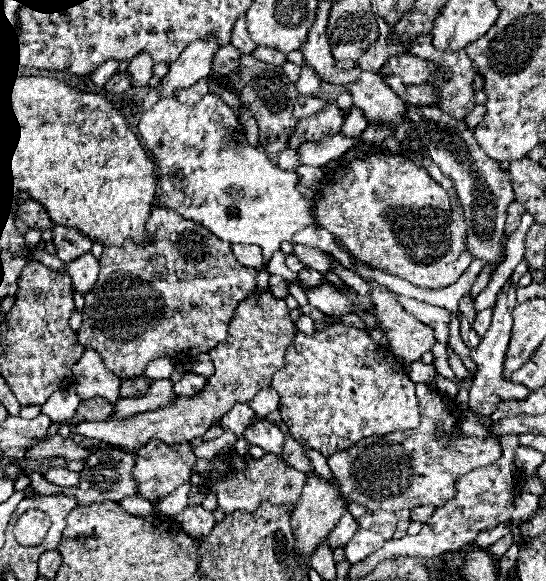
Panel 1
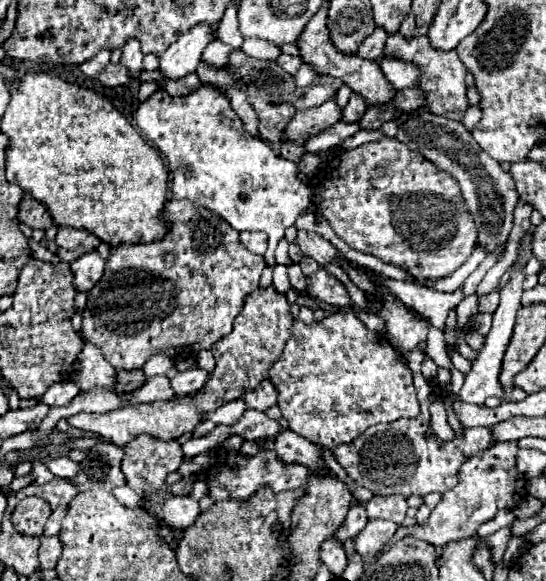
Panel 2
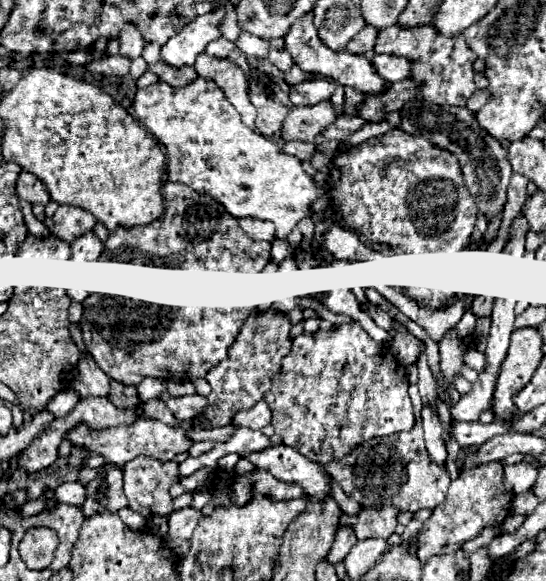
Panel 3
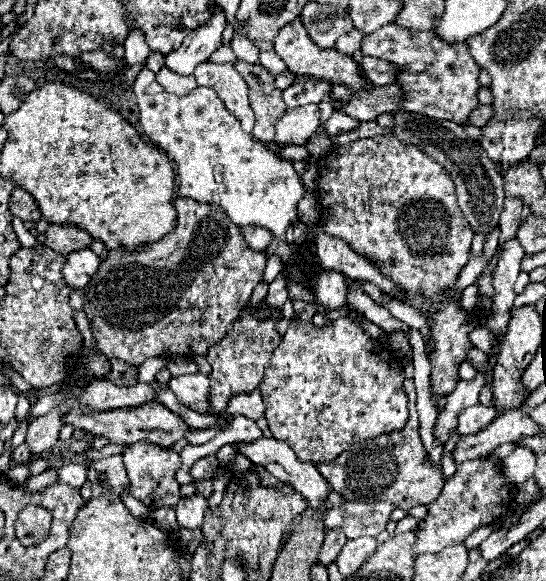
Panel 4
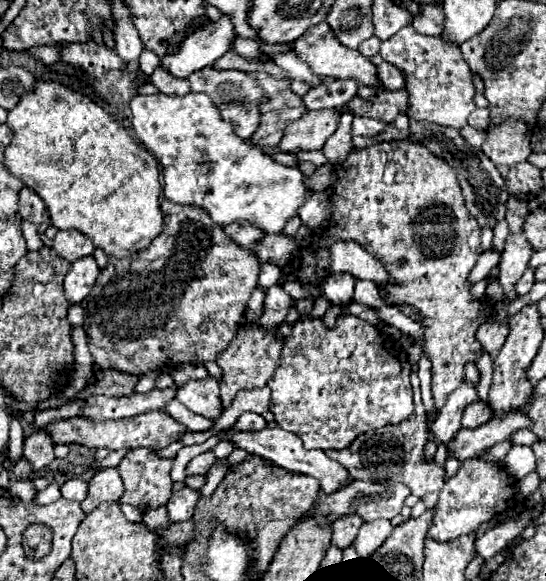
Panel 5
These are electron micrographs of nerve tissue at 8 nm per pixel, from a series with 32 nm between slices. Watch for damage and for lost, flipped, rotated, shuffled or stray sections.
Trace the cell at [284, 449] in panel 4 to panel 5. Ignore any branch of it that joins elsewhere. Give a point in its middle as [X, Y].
[282, 448]

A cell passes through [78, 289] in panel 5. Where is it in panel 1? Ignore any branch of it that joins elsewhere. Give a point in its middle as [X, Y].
[84, 271]

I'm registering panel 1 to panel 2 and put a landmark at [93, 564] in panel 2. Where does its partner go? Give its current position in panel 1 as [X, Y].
[99, 575]

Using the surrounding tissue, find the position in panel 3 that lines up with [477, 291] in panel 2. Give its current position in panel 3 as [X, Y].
[471, 313]

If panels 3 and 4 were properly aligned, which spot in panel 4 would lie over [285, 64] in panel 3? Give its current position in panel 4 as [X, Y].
[277, 67]

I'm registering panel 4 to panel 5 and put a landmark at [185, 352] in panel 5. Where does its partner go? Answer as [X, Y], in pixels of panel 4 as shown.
[181, 345]

